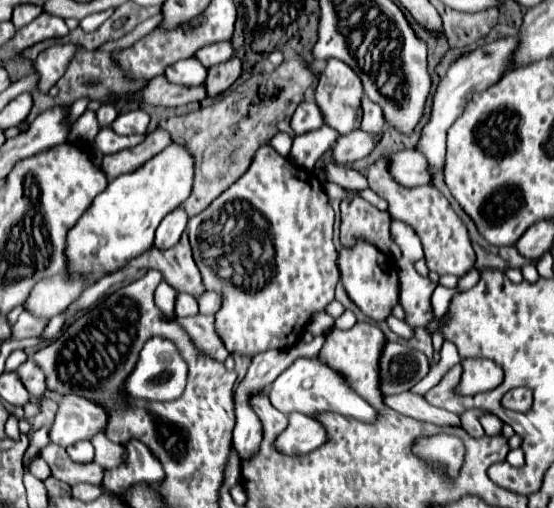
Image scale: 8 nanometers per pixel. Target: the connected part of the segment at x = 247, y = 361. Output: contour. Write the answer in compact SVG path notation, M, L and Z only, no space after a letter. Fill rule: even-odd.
M237 353L232 354L235 360L235 367L234 370L237 373L237 380L234 383L233 386L233 394L235 394L235 391L241 382L241 380L245 377L247 370L251 364L251 359L249 357L243 357L241 355L237 355Z

